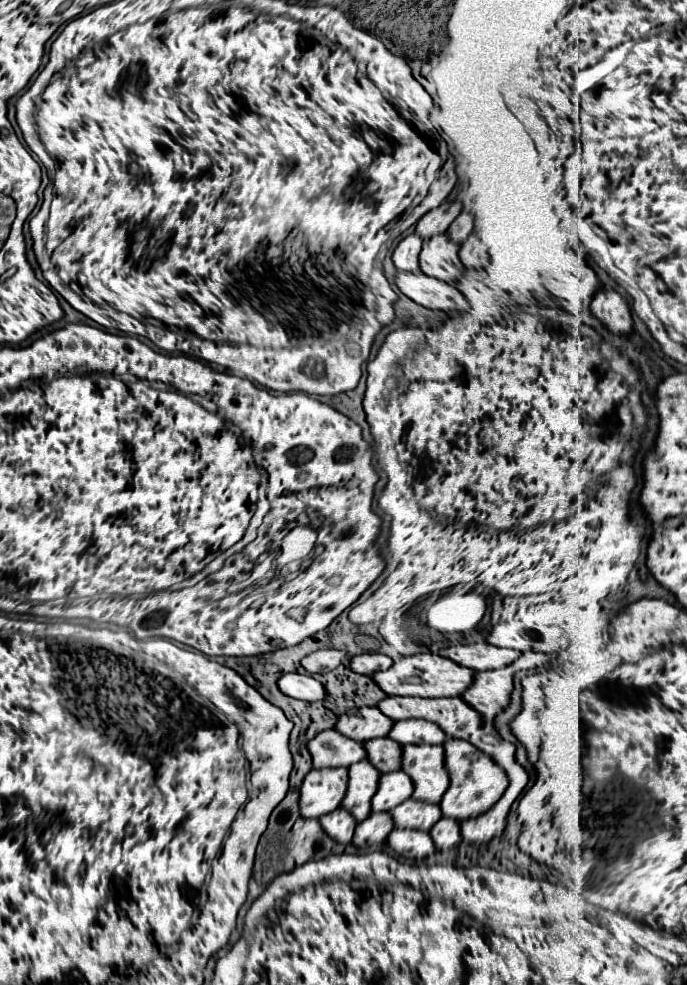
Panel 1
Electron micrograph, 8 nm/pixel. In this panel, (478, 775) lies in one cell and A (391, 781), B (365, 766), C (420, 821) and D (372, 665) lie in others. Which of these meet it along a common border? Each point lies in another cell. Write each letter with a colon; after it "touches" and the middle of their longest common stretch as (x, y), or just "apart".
A: apart
B: apart
C: touches (441, 810)
D: apart

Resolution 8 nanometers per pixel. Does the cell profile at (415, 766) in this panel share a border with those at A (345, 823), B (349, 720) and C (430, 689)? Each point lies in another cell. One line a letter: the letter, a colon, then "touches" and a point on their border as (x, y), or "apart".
A: apart
B: apart
C: apart

